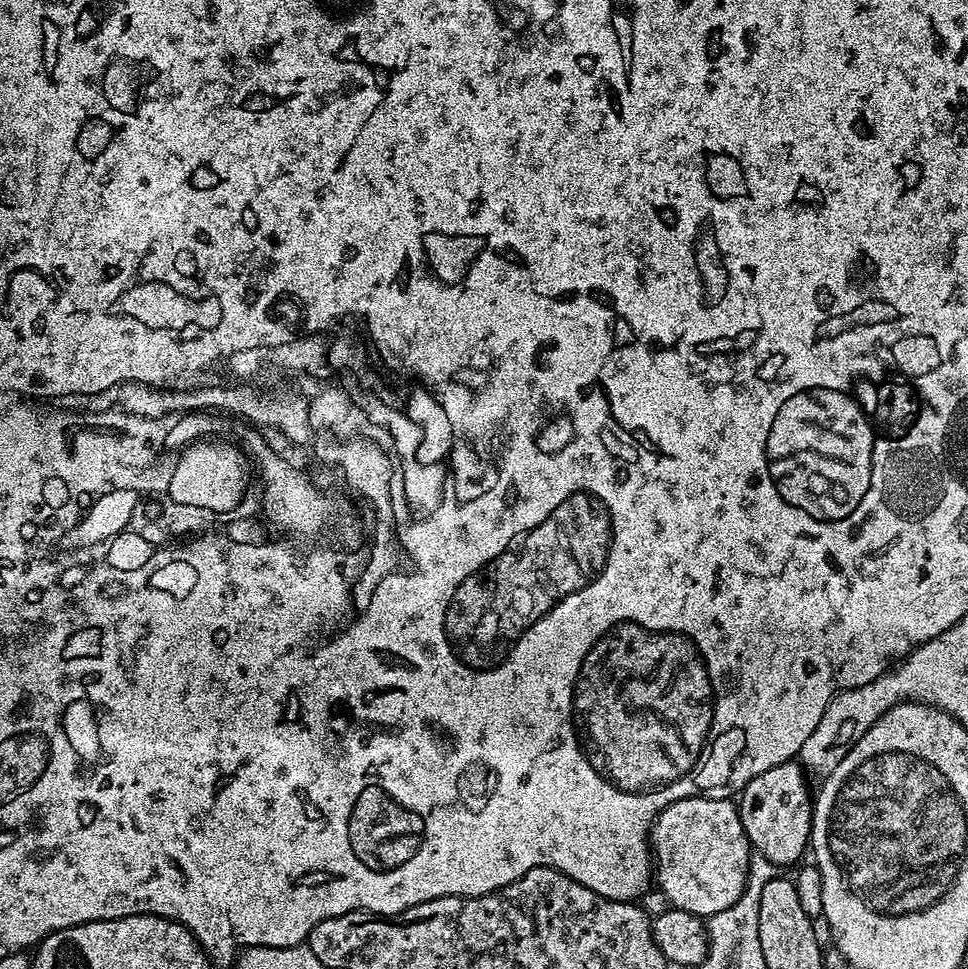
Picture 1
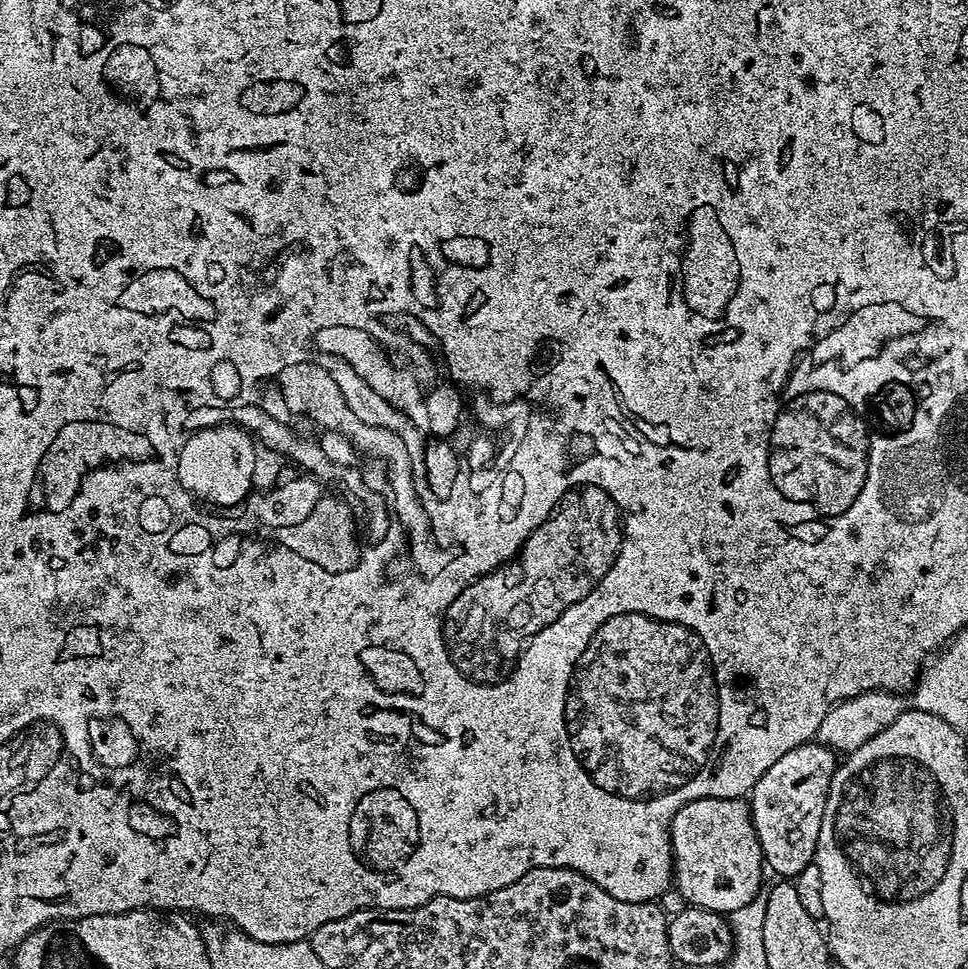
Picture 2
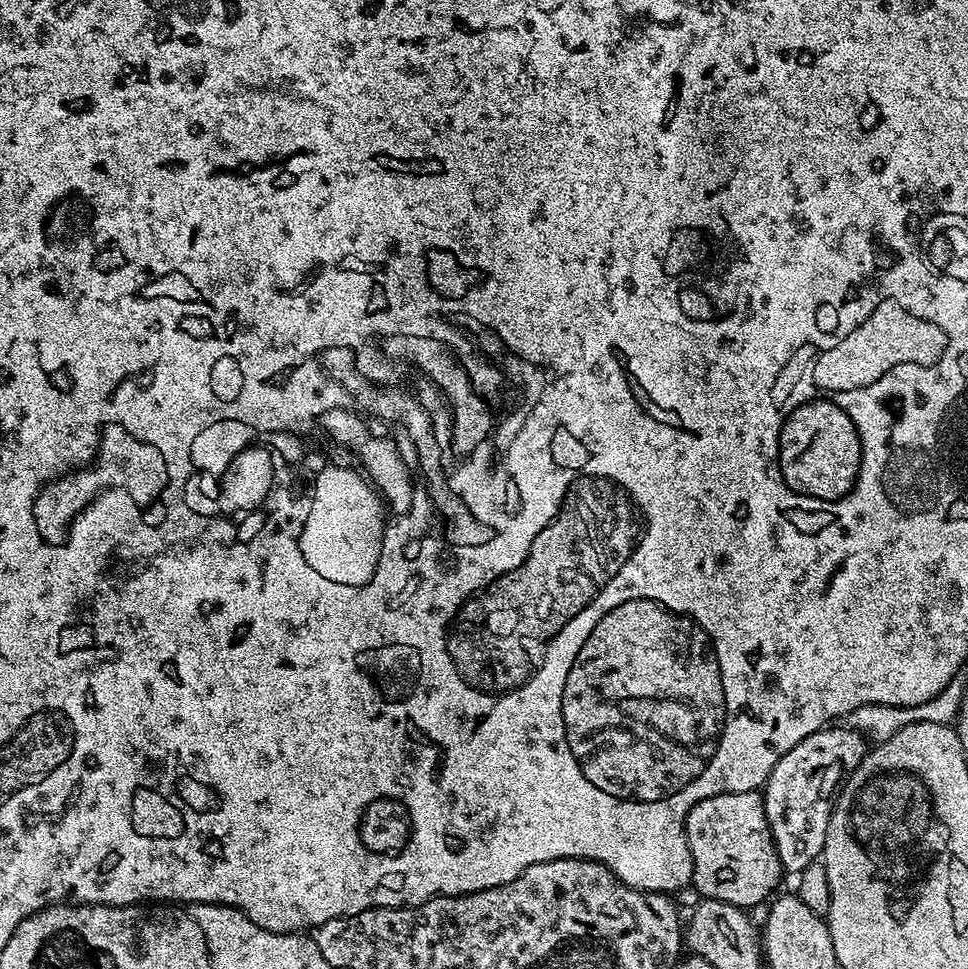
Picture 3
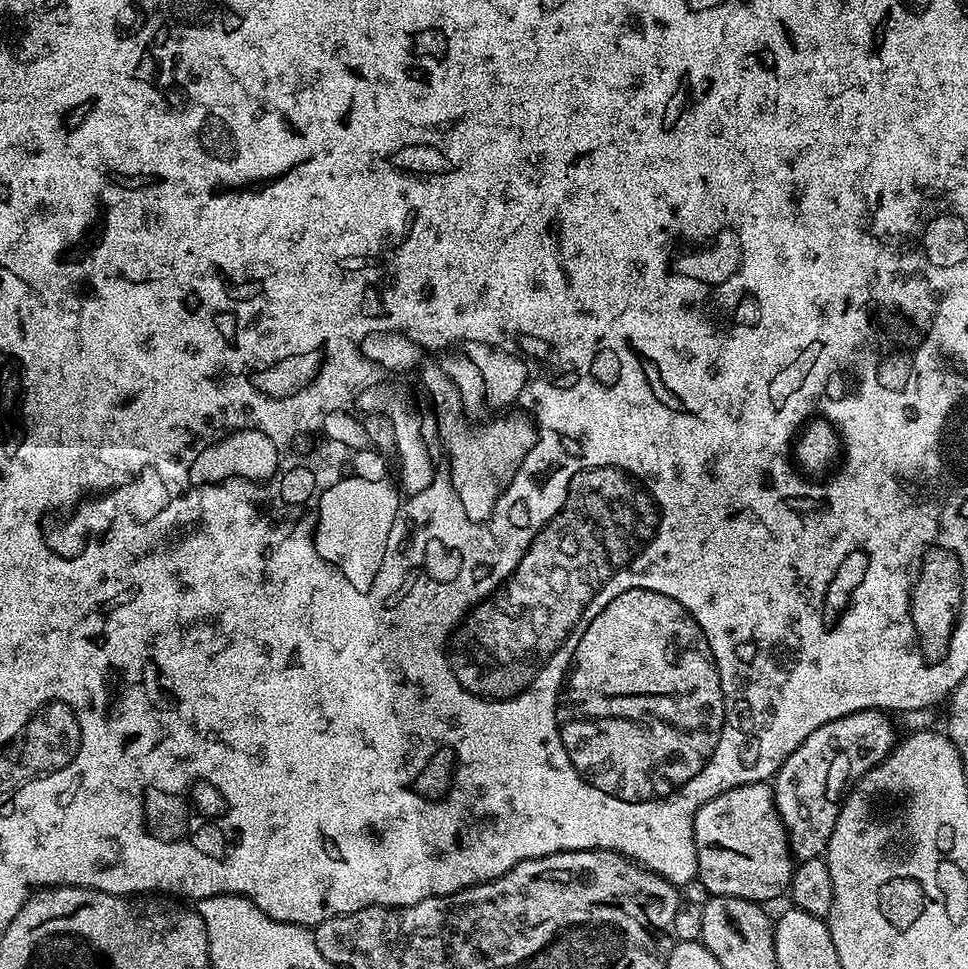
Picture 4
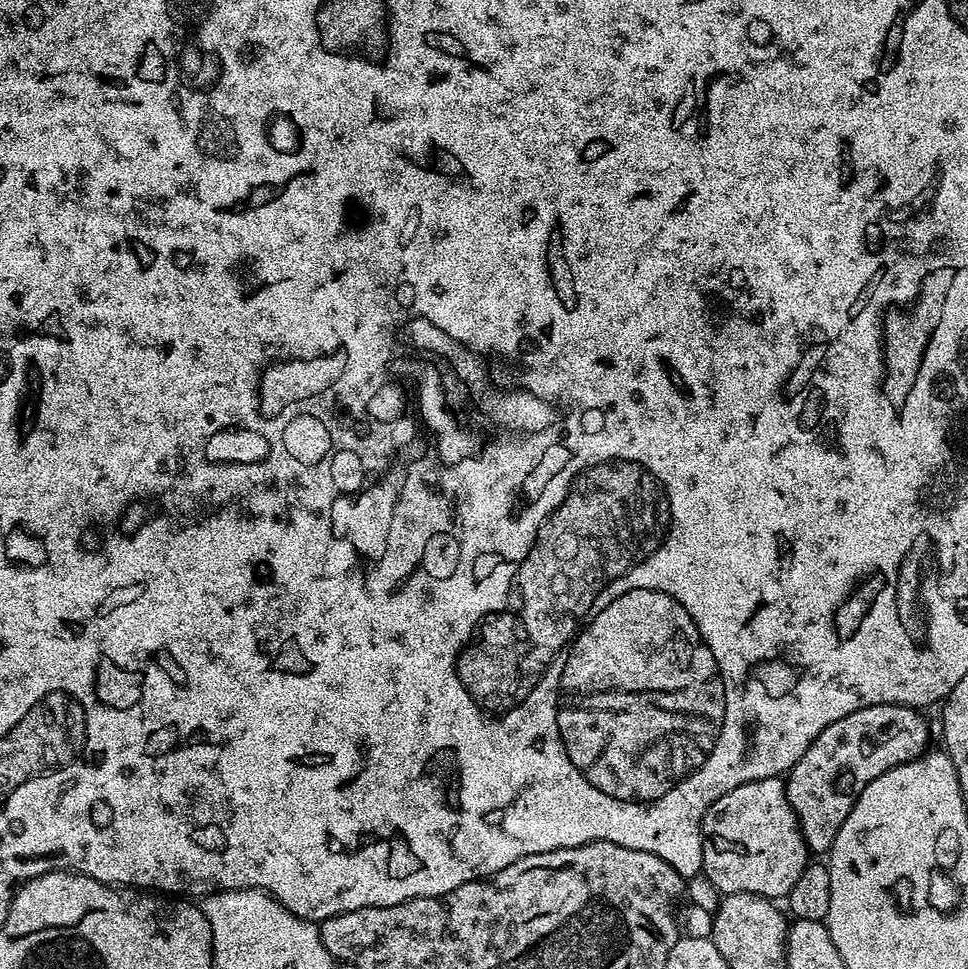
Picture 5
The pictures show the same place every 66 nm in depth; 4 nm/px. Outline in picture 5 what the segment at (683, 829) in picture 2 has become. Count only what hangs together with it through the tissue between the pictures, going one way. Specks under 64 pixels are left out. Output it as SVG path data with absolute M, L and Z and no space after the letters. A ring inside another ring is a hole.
M780 776L746 782L730 794L722 794L710 810L706 810L702 825L702 875L720 894L754 894L776 902L786 898L810 863L808 844L800 832L800 823L788 801L788 790Z

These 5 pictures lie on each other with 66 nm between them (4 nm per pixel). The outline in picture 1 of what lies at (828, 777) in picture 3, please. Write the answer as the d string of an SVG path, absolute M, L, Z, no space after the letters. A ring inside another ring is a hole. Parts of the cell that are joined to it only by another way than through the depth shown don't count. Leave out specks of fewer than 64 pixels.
M799 763L779 764L766 770L766 774L758 774L758 778L751 780L738 794L742 830L746 830L753 849L771 864L792 864L803 852L809 851L814 796L811 791L808 793L807 778Z

